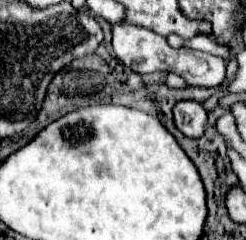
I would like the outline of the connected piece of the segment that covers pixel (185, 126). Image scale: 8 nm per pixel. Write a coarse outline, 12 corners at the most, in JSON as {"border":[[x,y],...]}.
{"border":[[182,100],[174,106],[174,124],[188,138],[206,130],[200,102]]}

